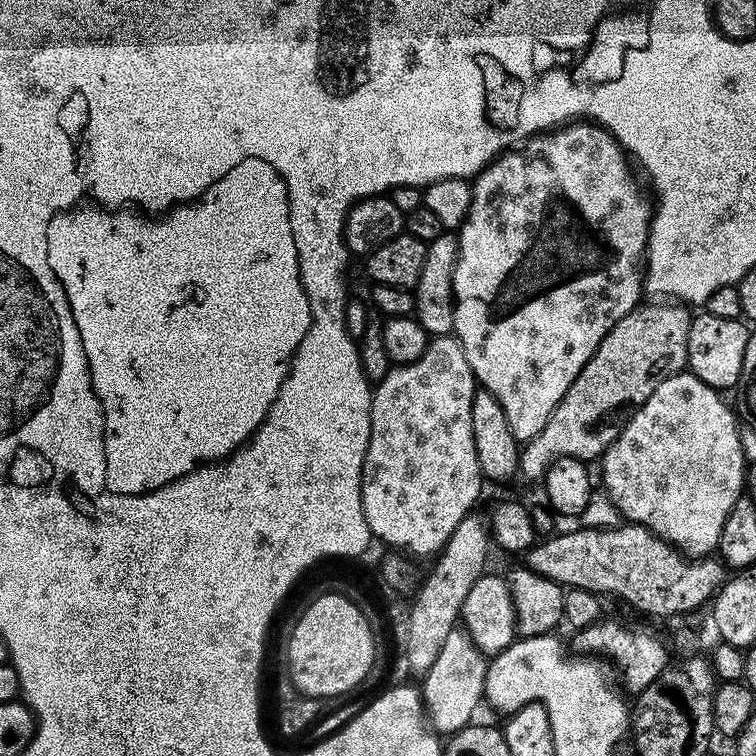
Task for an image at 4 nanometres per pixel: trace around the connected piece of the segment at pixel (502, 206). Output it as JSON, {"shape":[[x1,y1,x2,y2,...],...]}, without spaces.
{"shape":[[573,122,553,128,551,132,541,132,519,146,501,152,471,181,472,201,464,223,458,229,460,245,452,283,452,295,456,301,454,335,466,354,466,362,470,362,470,370,476,375,477,385,494,394,502,410,506,410,506,422,510,422,510,430,516,435,517,441,533,440,540,433,550,414,554,414,554,406,562,402,566,390,570,390,582,366,586,366,594,350,598,350,602,338,606,338,606,334,610,334,618,321,626,318,626,314,630,314,641,303,640,288,642,292,642,273,646,268,648,251,650,204,640,197,640,188,631,171,633,169,629,157,605,128,591,122]]}

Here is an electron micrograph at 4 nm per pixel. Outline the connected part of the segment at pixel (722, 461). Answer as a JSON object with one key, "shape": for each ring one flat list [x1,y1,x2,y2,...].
{"shape":[[687,370,666,378,625,422,618,438,599,461,604,488,613,506,624,515,623,519,650,529,689,558,708,558,719,549,722,526,746,488,741,425,737,413,730,404,728,409,727,402,720,396,723,395,717,389,706,386,706,382]]}

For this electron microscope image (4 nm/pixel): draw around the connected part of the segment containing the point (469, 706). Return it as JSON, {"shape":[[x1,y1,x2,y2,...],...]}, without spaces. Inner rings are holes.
{"shape":[[457,630,448,637,434,666,422,677,422,699,431,727,440,734,451,734,473,723,476,707,484,700,488,660,478,650,467,631]]}

